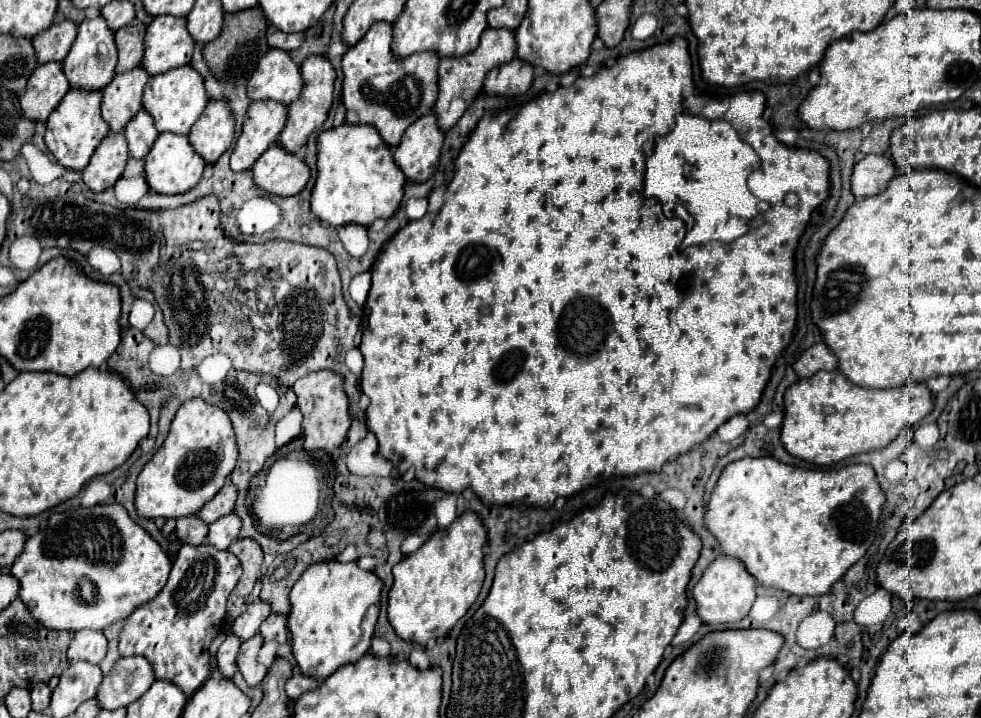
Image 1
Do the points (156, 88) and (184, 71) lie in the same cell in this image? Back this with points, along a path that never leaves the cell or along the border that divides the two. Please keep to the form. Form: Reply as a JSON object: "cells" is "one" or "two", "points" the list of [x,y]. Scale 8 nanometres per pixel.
{"cells":"one","points":[[156,86]]}

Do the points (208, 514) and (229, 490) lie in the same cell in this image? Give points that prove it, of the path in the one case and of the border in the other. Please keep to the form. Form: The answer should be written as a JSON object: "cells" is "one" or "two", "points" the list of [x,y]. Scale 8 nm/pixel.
{"cells":"one","points":[[223,510]]}

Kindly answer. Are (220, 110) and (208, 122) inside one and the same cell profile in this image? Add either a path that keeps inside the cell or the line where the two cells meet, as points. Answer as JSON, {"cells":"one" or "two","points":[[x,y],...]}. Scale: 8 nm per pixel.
{"cells":"one","points":[[213,118]]}

